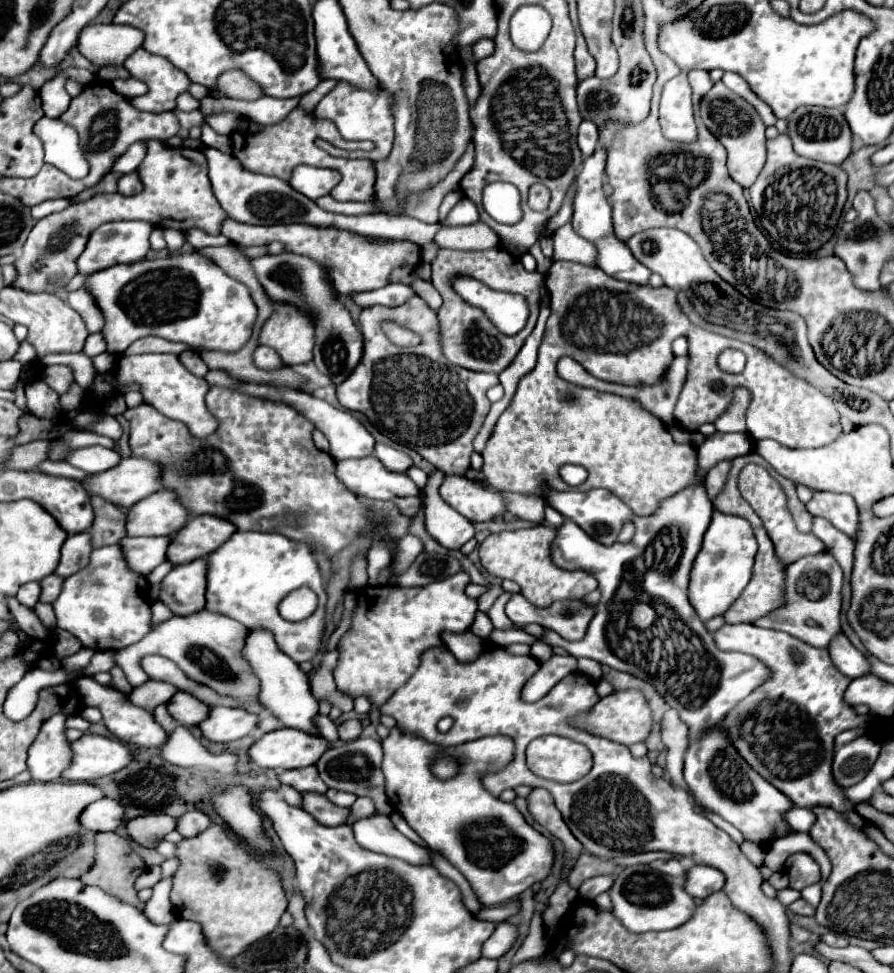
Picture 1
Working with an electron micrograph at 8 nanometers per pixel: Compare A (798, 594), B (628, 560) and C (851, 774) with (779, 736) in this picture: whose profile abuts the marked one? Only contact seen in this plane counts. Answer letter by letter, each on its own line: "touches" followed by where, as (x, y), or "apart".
A: touches (790, 634)
B: touches (735, 707)
C: touches (833, 772)

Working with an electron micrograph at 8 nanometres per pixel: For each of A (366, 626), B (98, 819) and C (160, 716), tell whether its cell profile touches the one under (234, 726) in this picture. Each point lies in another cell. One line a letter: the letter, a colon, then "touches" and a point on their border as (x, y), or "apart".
A: apart
B: apart
C: apart

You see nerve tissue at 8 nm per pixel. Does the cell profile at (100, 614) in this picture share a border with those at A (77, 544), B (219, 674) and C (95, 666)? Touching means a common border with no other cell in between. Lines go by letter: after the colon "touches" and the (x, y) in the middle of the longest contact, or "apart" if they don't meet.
A: touches (82, 568)
B: touches (136, 642)
C: touches (106, 650)

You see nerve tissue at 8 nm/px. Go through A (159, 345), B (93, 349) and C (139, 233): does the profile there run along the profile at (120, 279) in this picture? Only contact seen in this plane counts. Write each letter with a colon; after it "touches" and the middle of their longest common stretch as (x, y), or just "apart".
A: touches (162, 338)
B: touches (104, 340)
C: touches (116, 264)

